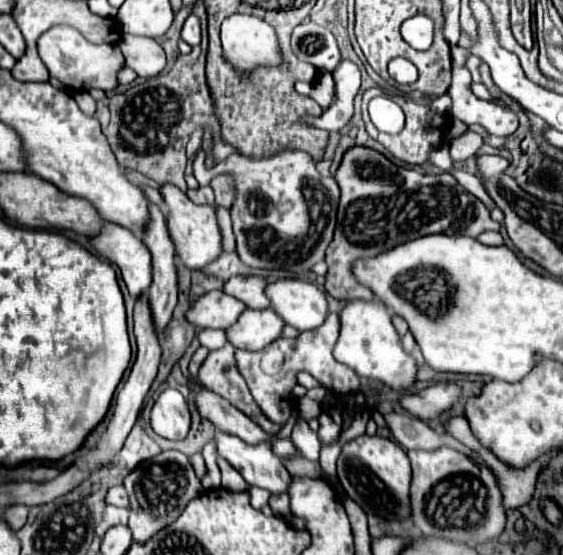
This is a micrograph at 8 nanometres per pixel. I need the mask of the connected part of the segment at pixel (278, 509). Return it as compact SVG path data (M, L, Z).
M279 493L277 497L271 497L269 499L269 507L273 509L273 513L277 517L281 517L287 523L289 523L289 517L293 517L291 511L289 511L289 495L287 493Z

